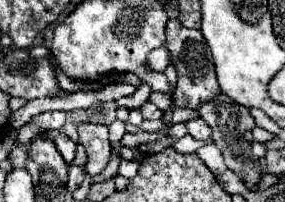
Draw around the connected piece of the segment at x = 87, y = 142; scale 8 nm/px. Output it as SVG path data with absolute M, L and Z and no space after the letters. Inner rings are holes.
M80 123L78 125L78 143L84 145L88 153L86 171L90 177L102 173L110 161L110 143L108 143L108 127L94 125L94 123Z

